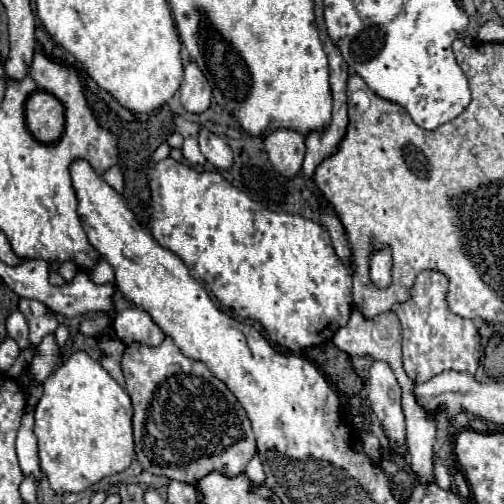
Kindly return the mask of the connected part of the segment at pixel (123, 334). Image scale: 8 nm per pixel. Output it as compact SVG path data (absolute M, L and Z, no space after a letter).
M126 308L116 314L114 330L122 342L148 342L150 346L158 346L164 340L164 332L154 324L152 316L142 308Z

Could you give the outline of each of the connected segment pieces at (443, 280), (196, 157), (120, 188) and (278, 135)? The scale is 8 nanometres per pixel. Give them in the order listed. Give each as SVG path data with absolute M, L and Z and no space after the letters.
M424 270L416 276L410 298L402 304L396 304L394 312L402 324L402 360L408 378L414 382L428 382L432 376L442 374L444 370L476 374L482 358L480 334L472 320L460 318L450 312L446 294L448 278L436 270Z
M188 138L188 140L184 142L184 146L182 146L182 153L190 165L203 166L206 163L206 158L204 158L202 152L198 150L198 140L190 140L190 138Z
M112 166L106 174L104 174L104 180L108 186L112 186L118 194L124 192L124 180L122 180L122 172L118 166Z
M278 128L276 132L264 138L264 146L270 158L270 164L284 176L294 176L302 168L304 160L304 134Z

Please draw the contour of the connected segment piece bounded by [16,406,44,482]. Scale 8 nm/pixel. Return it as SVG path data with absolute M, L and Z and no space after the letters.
M26 406L22 424L18 430L16 438L16 452L18 452L18 464L24 476L32 476L36 482L42 480L42 470L40 470L40 458L38 458L38 446L36 446L36 436L32 432L34 426L34 406Z

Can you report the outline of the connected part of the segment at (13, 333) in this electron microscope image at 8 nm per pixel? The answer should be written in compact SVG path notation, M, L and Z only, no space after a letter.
M14 310L14 312L6 318L6 330L8 330L8 336L18 342L20 348L26 348L26 346L28 346L28 322L26 322L26 318L20 314L20 310Z

